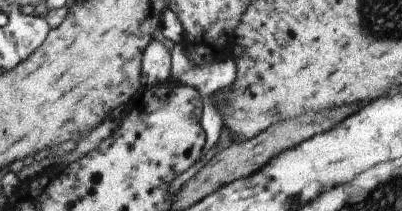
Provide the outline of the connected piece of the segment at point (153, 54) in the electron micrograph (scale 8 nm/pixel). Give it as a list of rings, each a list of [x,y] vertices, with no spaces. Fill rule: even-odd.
[[[152,40],[146,48],[141,67],[141,83],[147,86],[158,85],[171,77],[171,55],[166,46]]]

